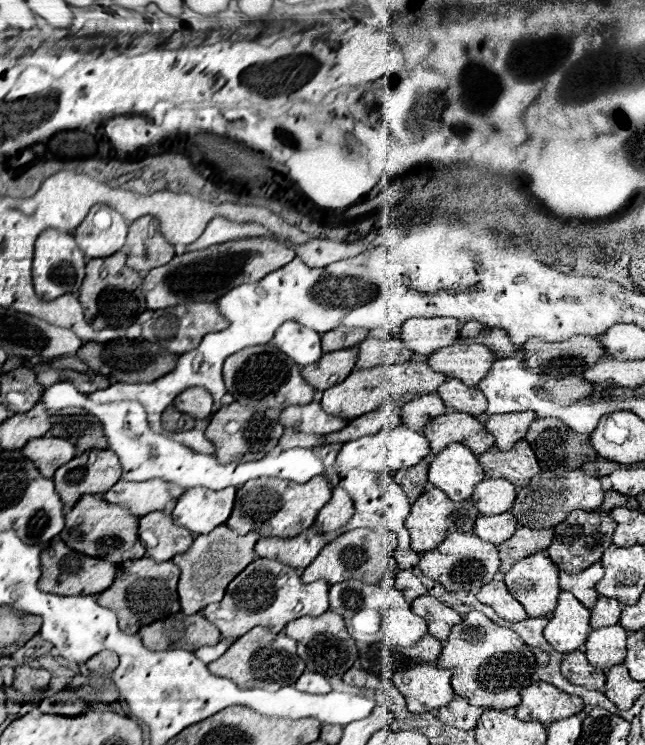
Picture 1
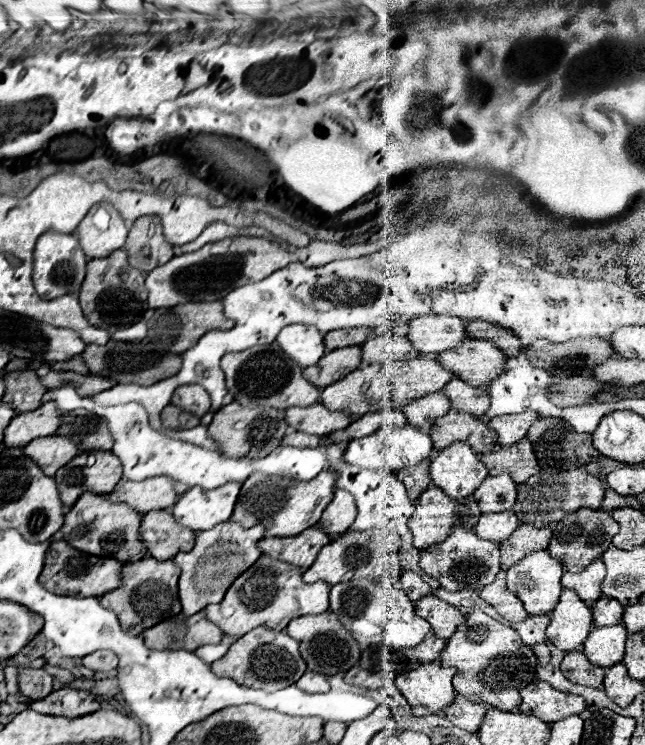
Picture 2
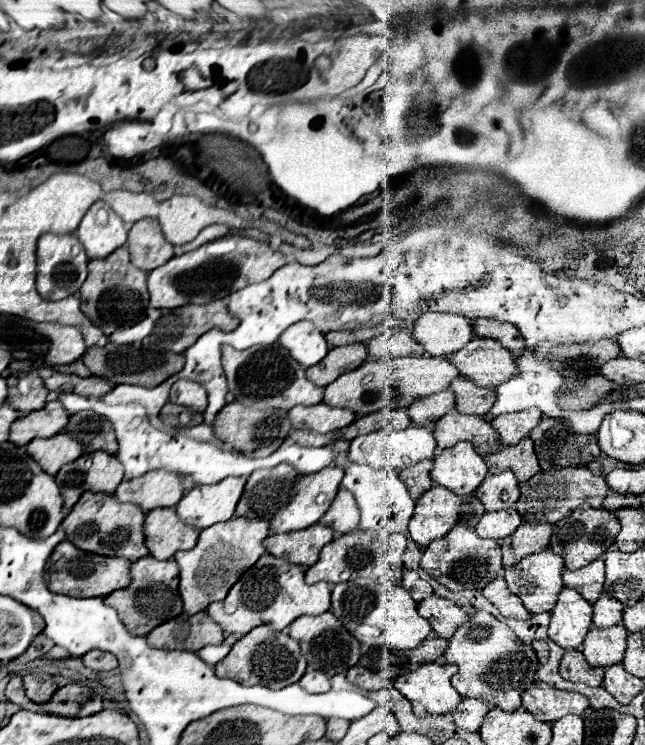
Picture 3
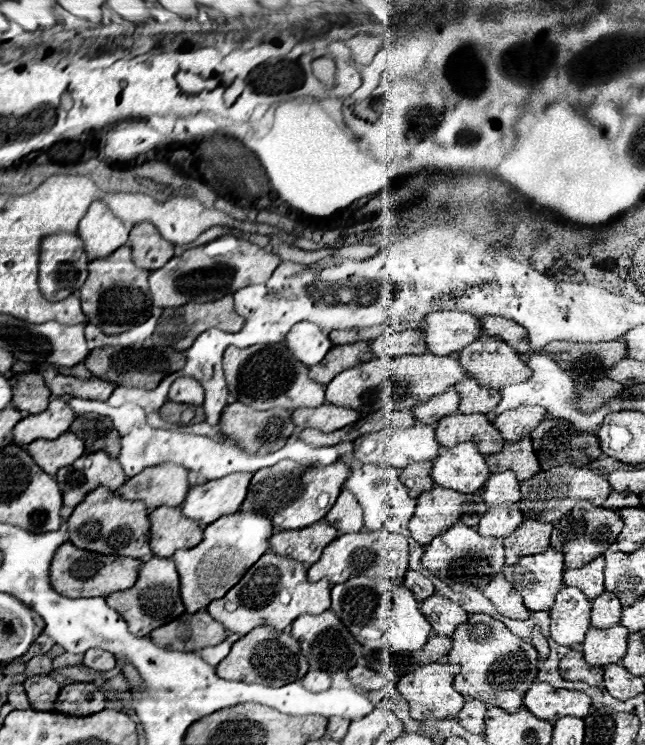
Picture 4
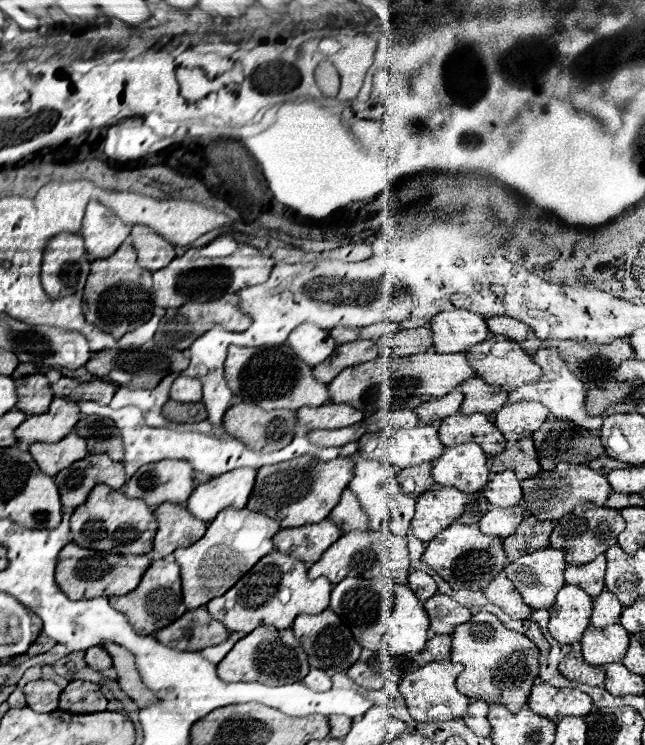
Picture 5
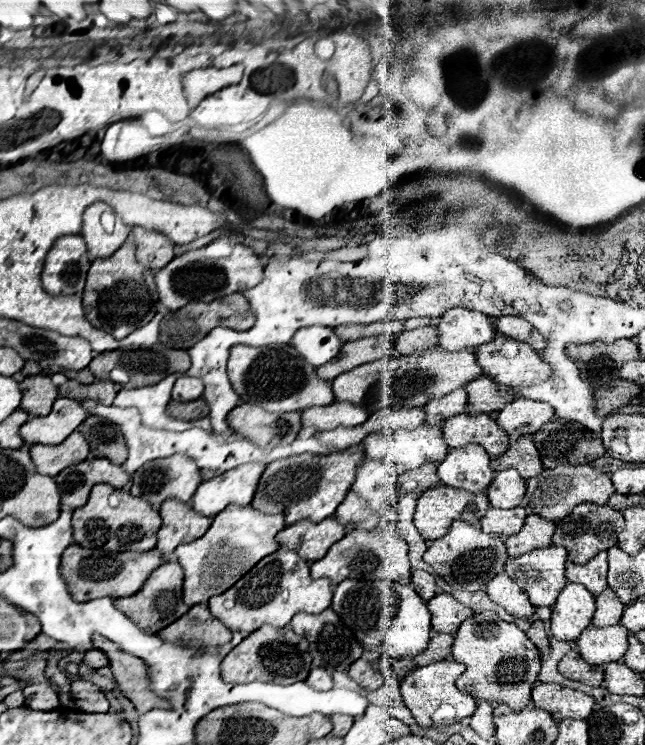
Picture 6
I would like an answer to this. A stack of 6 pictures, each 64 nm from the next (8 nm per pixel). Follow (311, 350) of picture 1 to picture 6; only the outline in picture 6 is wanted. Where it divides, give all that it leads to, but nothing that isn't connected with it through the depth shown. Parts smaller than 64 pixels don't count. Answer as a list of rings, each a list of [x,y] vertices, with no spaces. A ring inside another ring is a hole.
[[[306,326],[292,338],[292,346],[316,368],[334,360],[340,354],[342,344],[344,342],[340,342],[340,338],[336,338],[334,330],[328,326]]]

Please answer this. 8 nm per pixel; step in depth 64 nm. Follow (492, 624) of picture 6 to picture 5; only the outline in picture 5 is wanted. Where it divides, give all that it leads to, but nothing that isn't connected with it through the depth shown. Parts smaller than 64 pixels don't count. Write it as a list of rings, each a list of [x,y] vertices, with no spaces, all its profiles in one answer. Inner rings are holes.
[[[478,612],[468,622],[456,626],[452,634],[452,662],[464,664],[464,672],[456,678],[456,688],[462,694],[468,694],[472,700],[484,700],[488,704],[500,702],[502,706],[508,706],[508,710],[520,710],[520,706],[526,704],[530,688],[534,686],[534,680],[538,678],[538,648],[532,640],[528,640],[524,634],[506,628],[494,614],[490,612]]]

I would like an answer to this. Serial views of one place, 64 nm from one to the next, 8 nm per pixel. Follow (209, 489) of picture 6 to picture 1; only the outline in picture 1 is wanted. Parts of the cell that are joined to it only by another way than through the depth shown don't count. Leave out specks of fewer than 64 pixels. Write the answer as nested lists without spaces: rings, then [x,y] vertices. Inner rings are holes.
[[[234,486],[224,490],[190,488],[178,498],[172,518],[176,516],[176,524],[188,526],[196,536],[206,534],[230,518],[236,490]]]

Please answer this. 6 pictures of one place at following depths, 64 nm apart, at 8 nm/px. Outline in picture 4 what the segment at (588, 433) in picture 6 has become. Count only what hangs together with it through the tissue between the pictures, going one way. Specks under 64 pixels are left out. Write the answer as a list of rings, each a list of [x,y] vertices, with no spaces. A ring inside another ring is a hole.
[[[544,420],[530,438],[542,470],[550,470],[560,464],[586,466],[602,454],[598,436],[578,430],[568,420]]]

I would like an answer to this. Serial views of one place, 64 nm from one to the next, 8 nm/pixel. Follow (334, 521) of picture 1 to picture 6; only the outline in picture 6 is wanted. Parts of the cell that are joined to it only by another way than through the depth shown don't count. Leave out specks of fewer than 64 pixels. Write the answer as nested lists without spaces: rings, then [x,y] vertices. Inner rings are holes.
[[[354,492],[346,494],[346,498],[338,506],[334,518],[338,522],[342,522],[348,532],[352,532],[352,530],[374,530],[380,524],[380,516],[376,512],[372,512],[368,502]]]

